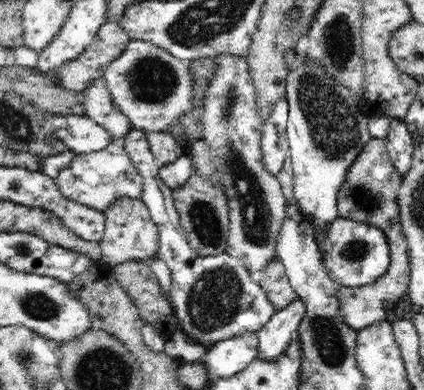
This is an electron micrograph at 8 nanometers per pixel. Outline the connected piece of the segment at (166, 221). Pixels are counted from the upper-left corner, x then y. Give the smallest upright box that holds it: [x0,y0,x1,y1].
[121,128,277,347]

